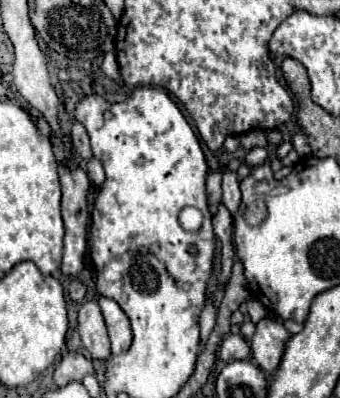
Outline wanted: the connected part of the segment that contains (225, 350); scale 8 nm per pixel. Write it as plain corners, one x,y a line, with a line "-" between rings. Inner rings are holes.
228,333
220,345
220,359
230,363
236,359
248,359
250,357
250,345
240,333

